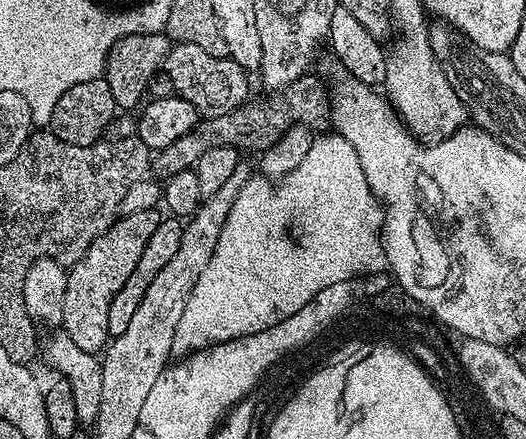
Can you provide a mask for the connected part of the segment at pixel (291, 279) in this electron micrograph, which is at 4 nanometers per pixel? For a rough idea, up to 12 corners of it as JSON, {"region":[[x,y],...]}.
{"region":[[315,136],[262,219],[240,187],[184,303],[175,358],[380,273],[382,203],[352,143]]}

